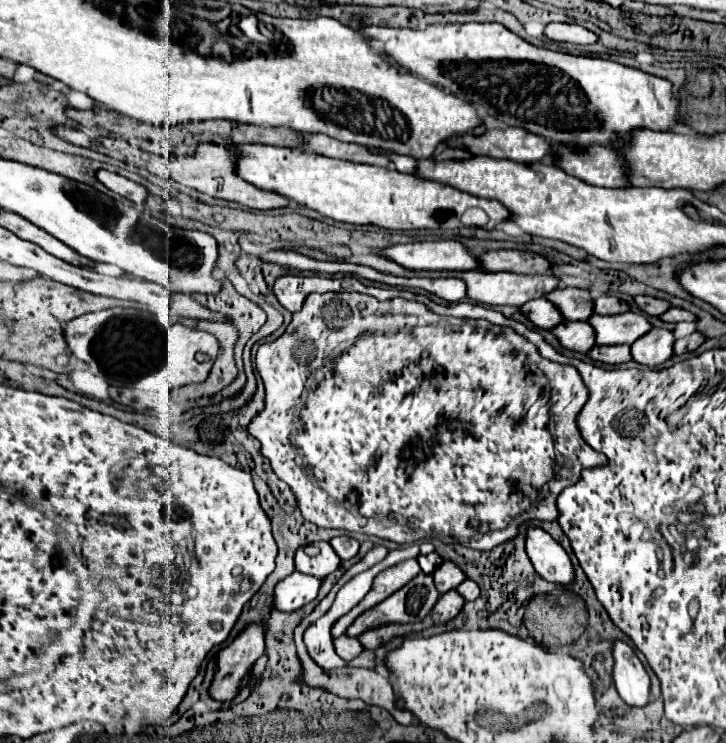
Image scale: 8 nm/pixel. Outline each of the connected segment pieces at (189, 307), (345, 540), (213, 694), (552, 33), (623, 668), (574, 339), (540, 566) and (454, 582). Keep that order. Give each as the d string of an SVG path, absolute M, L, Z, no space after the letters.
M172 294L172 310L176 316L184 316L184 318L210 320L210 322L230 322L224 318L224 314L216 314L214 310L204 308L188 294Z
M336 536L330 540L334 552L340 556L340 560L350 560L352 556L356 556L358 552L358 540L350 538L350 536Z
M250 624L230 646L218 652L214 678L208 688L210 698L222 704L232 702L242 690L242 680L248 678L248 670L262 654L264 628L260 624Z
M550 22L544 26L544 34L554 42L570 42L570 44L594 44L598 36L578 24L562 24Z
M616 640L614 642L614 684L622 700L630 706L642 708L650 702L650 676L634 650Z
M560 322L560 326L554 326L550 330L564 348L586 354L596 342L594 342L594 330L588 322Z
M530 526L526 530L526 552L536 572L556 584L572 584L574 568L566 550L542 528Z
M450 560L442 562L442 564L436 568L436 572L432 572L432 576L434 576L434 584L436 584L436 588L440 590L440 594L456 588L456 586L466 578L464 572L462 572L454 562L450 562Z

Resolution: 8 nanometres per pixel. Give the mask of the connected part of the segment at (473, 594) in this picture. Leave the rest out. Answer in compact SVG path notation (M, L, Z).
M466 578L456 590L458 590L460 596L466 598L466 600L476 600L476 598L480 596L480 588L478 588L478 584L476 584L474 580L470 580L470 578Z

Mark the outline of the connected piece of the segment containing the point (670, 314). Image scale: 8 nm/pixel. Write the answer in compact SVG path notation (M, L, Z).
M668 308L658 318L664 320L664 322L672 322L672 324L676 324L676 322L696 322L696 316L686 312L686 310L682 310L682 308Z

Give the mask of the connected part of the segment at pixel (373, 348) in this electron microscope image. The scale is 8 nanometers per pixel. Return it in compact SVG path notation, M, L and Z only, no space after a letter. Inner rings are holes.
M330 292L330 294L310 294L310 296L308 296L308 298L306 298L306 302L304 302L304 306L302 306L302 310L300 310L300 312L296 312L296 314L294 314L294 322L290 322L290 324L288 324L288 328L286 328L286 332L284 332L284 334L282 334L282 336L280 336L280 338L278 338L278 340L274 340L274 342L266 342L266 344L262 344L262 346L260 346L260 348L258 348L258 354L256 354L256 364L258 364L258 372L260 372L260 376L262 376L262 380L264 380L264 386L266 386L266 408L264 408L264 410L262 410L262 412L260 412L260 414L258 414L258 416L256 416L256 418L254 418L254 420L252 420L252 424L250 424L250 426L248 426L248 432L250 432L250 434L252 434L252 436L254 436L254 438L258 438L258 440L260 440L260 444L262 444L262 456L266 456L266 458L268 458L268 460L270 460L270 464L272 464L272 470L274 470L274 472L276 472L276 476L278 476L278 478L280 478L280 480L284 480L284 482L286 482L286 484L288 484L288 486L290 486L290 488L292 488L292 490L294 490L294 494L296 494L296 498L298 498L298 508L300 508L300 512L302 512L302 514L304 514L304 518L306 518L306 520L310 520L310 522L314 522L314 524L316 524L316 526L320 526L320 528L338 528L338 530L346 530L346 532L362 532L362 534L372 534L372 536L380 536L380 538L388 538L388 540L394 540L394 542L398 542L398 544L406 544L406 542L418 542L418 540L425 540L425 539L428 539L428 540L432 540L432 538L438 538L438 540L442 540L442 542L448 542L448 540L456 540L456 542L460 542L460 544L468 544L468 540L469 540L469 541L470 541L470 542L469 542L469 547L470 547L470 548L473 548L473 549L477 549L477 550L480 550L480 551L490 551L490 550L492 550L492 548L493 548L493 547L494 547L494 546L498 546L498 545L500 545L500 544L503 544L503 543L505 543L505 542L507 542L507 541L508 541L508 540L510 540L510 539L512 539L512 538L513 538L513 537L515 537L515 536L516 536L516 535L517 535L517 532L518 532L518 527L519 527L519 524L520 524L520 521L529 521L529 520L550 520L550 522L552 522L552 520L556 520L556 518L558 518L558 508L556 508L556 496L558 496L558 494L560 494L560 492L562 492L562 490L564 490L564 488L566 488L566 486L572 486L572 484L574 484L574 482L576 482L576 480L580 480L580 472L582 472L582 470L584 470L584 468L596 468L596 466L604 466L604 464L606 464L606 462L608 462L608 458L606 458L606 456L604 456L604 454L600 454L600 452L596 452L596 450L592 450L592 448L590 448L590 446L588 446L588 444L586 444L586 442L584 442L584 440L582 440L582 436L580 436L580 432L578 432L578 428L576 428L576 414L578 414L578 412L580 412L580 408L582 408L582 406L584 406L584 402L586 402L586 400L588 400L588 390L586 390L586 386L584 386L584 382L582 382L582 378L580 378L580 374L578 374L578 372L576 372L576 368L572 368L572 366L564 366L564 364L556 364L556 362L550 362L550 360L546 360L546 358L542 358L542 356L540 356L540 354L538 354L538 350L536 350L536 346L534 346L534 344L528 344L528 342L526 342L526 340L524 340L524 338L522 338L522 336L518 336L518 334L514 334L514 332L512 332L512 330L508 330L508 342L510 342L510 344L512 344L512 346L514 346L514 348L518 348L518 350L520 350L520 352L524 352L524 354L528 354L528 358L530 358L530 360L532 360L532 362L534 362L534 364L536 364L536 366L538 366L538 368L540 368L540 370L542 370L542 372L544 372L544 374L546 374L546 376L548 376L548 380L550 380L550 394L548 394L548 380L546 380L546 376L544 376L544 374L530 374L530 372L526 372L526 368L524 368L524 362L526 362L526 356L524 356L524 354L516 354L516 352L514 352L514 350L512 350L512 346L510 346L510 344L508 344L508 342L506 342L506 340L504 340L504 336L502 336L502 334L494 334L494 332L488 332L488 326L492 326L492 324L488 324L488 322L486 322L486 320L468 320L468 318L444 318L444 316L438 316L438 314L434 314L434 312L430 312L430 310L428 310L428 308L426 308L426 306L424 306L424 304L418 304L418 302L408 302L408 300L402 300L402 298L394 298L394 300L388 300L388 302L380 302L380 300L376 300L376 298L372 298L372 296L366 296L366 294L358 294L358 292L342 292L342 294L332 294L332 292ZM352 318L362 318L362 322L372 322L372 318L378 318L378 320L376 320L376 322L374 322L374 324L376 324L376 328L374 328L374 330L386 330L386 332L384 332L384 334L382 334L382 332L370 332L370 334L364 334L364 336L358 336L358 338L356 338L356 340L352 340L352 342L340 342L340 334L342 334L342 330L348 330L348 326L352 326ZM434 330L446 330L446 332L444 332L444 338L446 338L446 340L448 340L448 342L444 342L444 344L448 344L448 346L446 346L446 348L448 348L448 350L438 350L438 340L436 340L436 336L438 336L438 334L434 334ZM322 342L338 342L338 354L330 354L330 356L328 356L328 360L324 360L324 358L320 358L320 356L322 356L322 354L320 354L320 348L318 348L318 346L320 346L320 344L322 344ZM548 396L550 396L550 398L556 398L556 402L554 402L554 404L552 404L552 416L550 416L550 418L552 418L552 424L550 424L550 432L548 432L548 410L550 410L550 406L548 406ZM538 490L540 490L540 502L538 502L538 504L536 504L536 506L532 506L532 502L534 502L534 500L536 500L536 496L538 496Z

